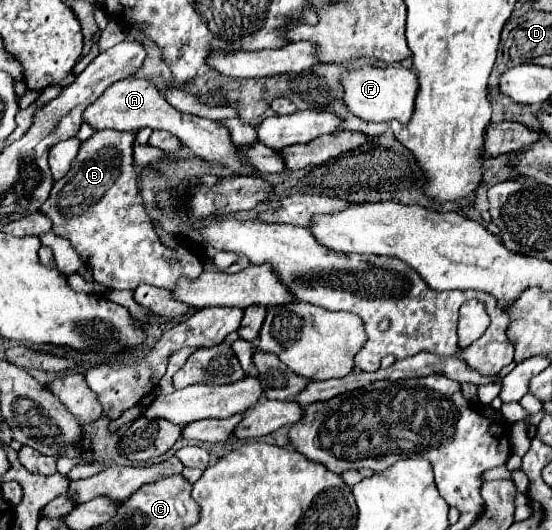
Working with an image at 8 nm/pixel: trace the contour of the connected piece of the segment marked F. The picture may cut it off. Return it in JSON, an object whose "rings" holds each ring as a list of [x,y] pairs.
{"rings":[[[364,66],[358,70],[348,70],[340,76],[340,84],[344,90],[344,104],[352,114],[370,122],[388,122],[392,118],[402,124],[408,122],[414,110],[414,96],[418,92],[418,80],[412,70],[406,68],[378,68]]]}

